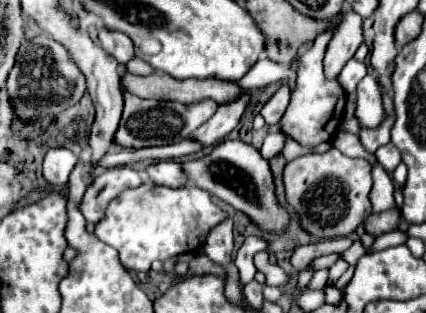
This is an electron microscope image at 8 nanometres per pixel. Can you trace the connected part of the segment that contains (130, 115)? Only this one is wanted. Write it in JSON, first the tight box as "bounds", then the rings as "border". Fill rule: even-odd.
{"bounds":[114,92,218,150],"border":[[[126,92],[122,120],[114,140],[126,148],[136,148],[136,150],[146,146],[166,146],[172,142],[180,142],[186,140],[198,126],[202,126],[216,112],[216,108],[218,104],[212,100],[178,104],[178,102],[162,102],[162,100],[144,100]]]}

